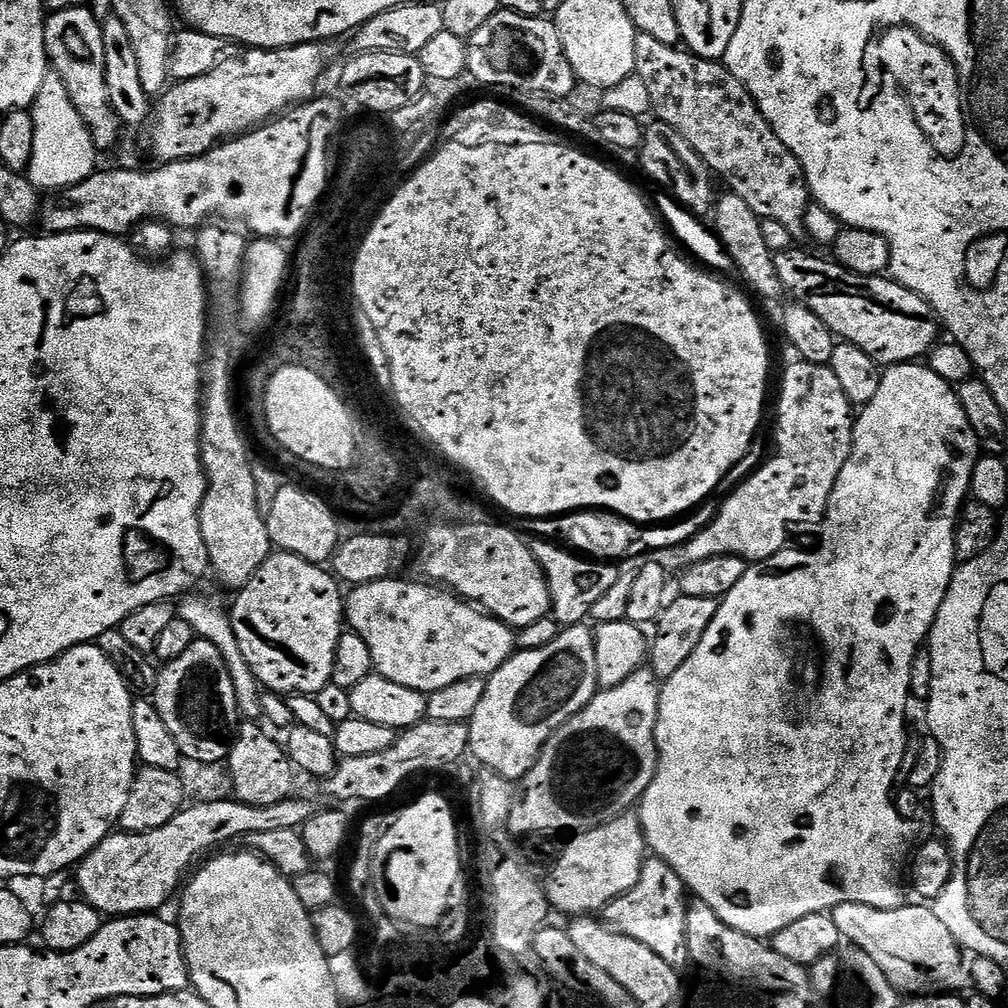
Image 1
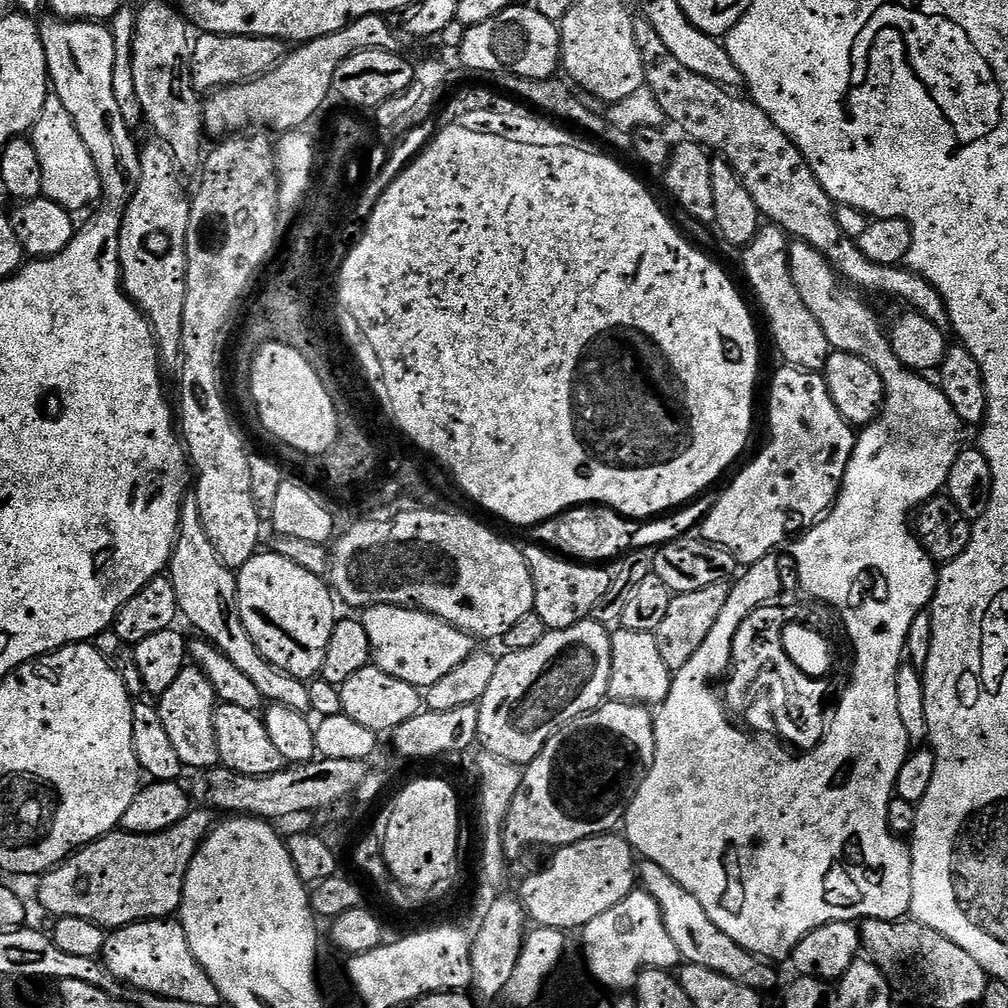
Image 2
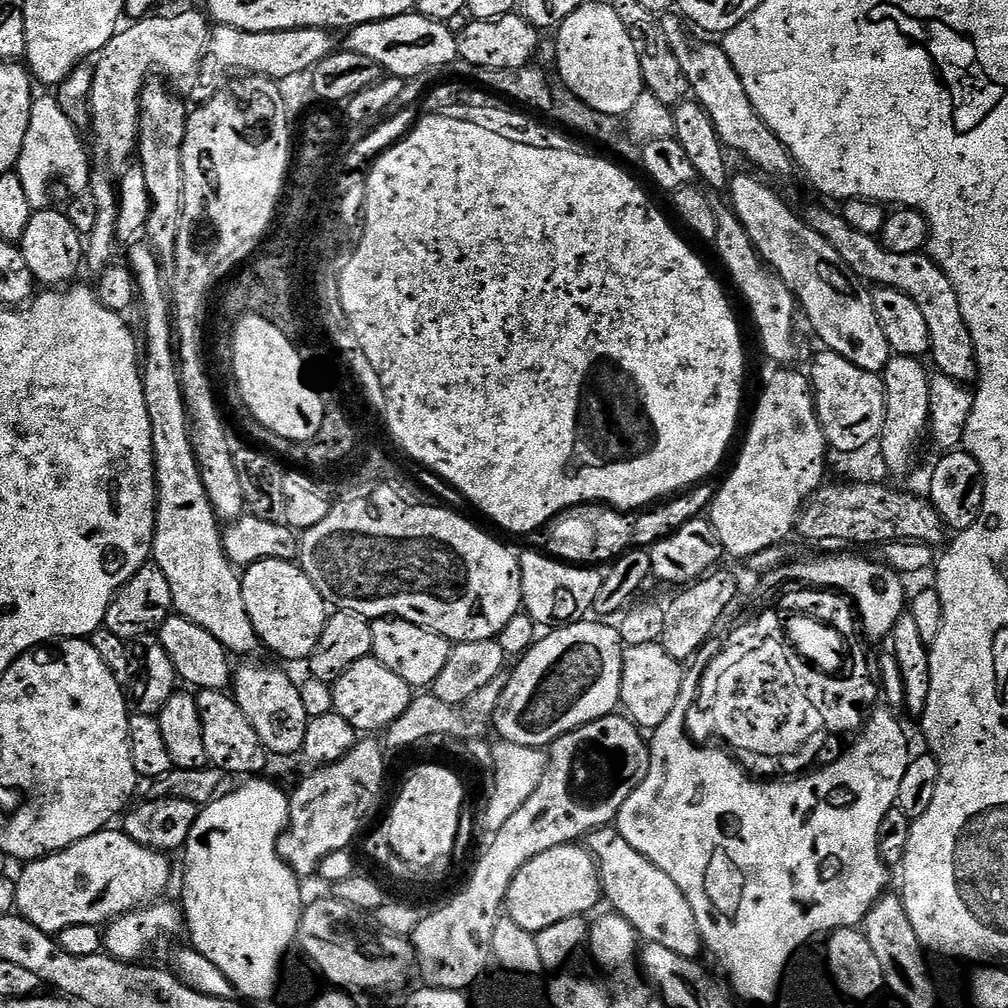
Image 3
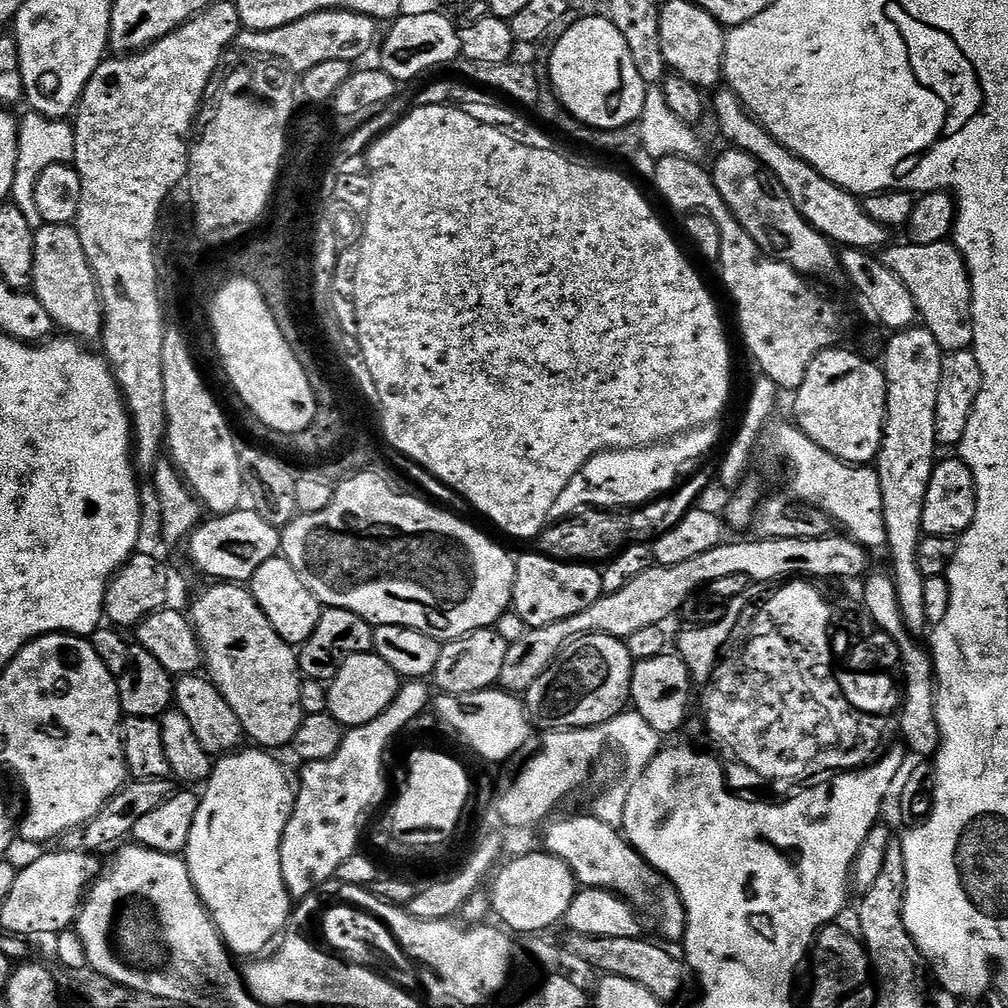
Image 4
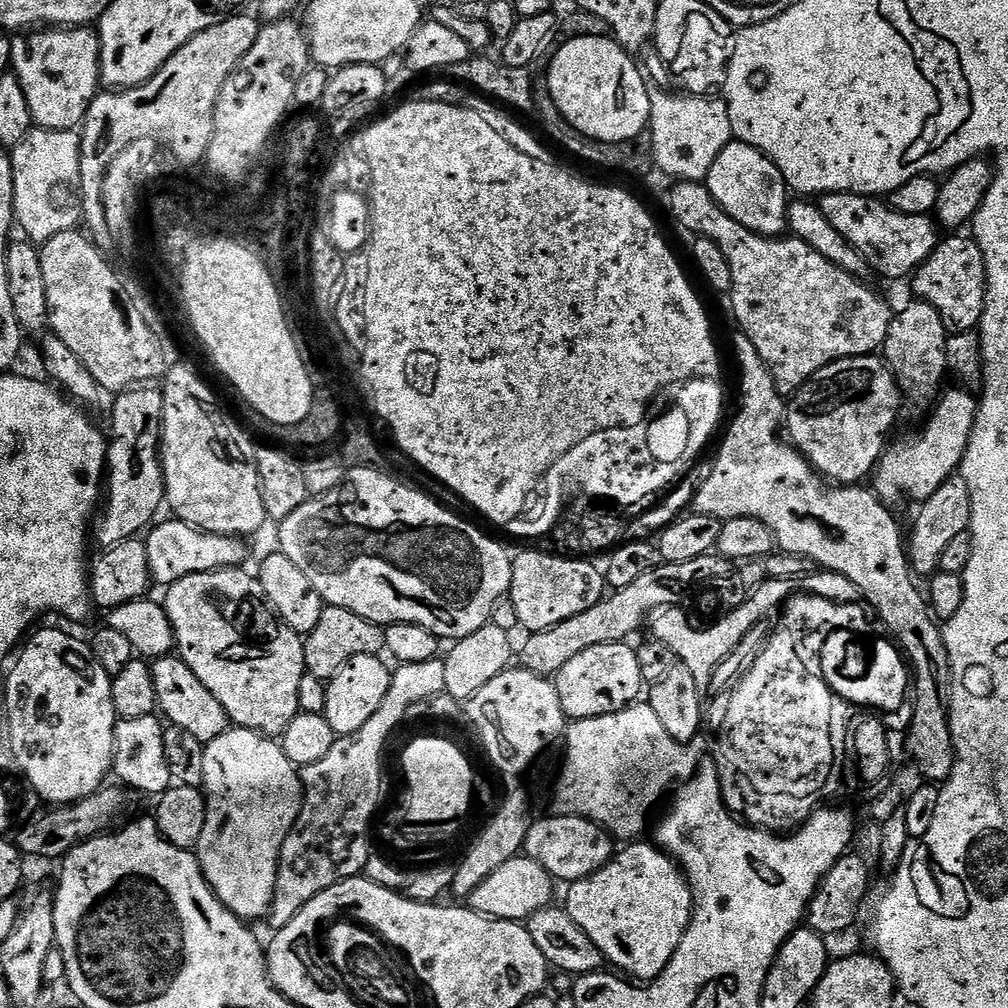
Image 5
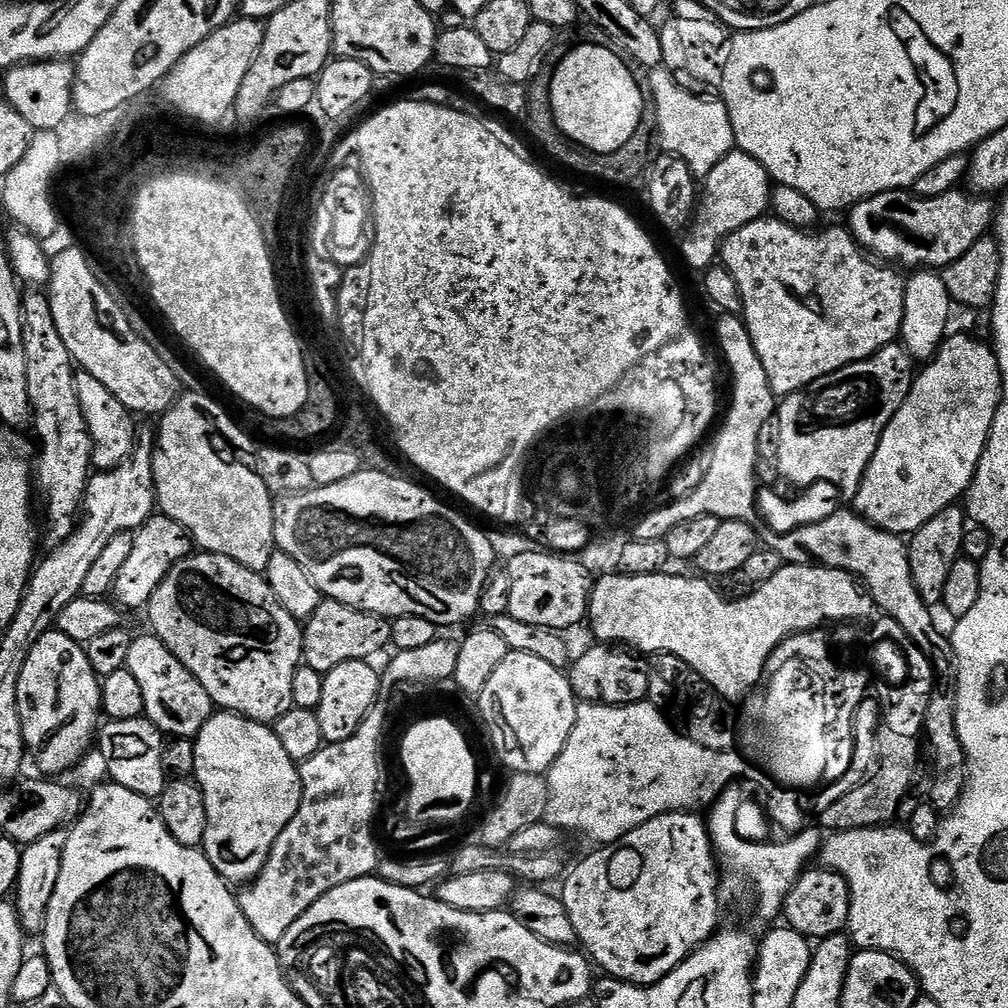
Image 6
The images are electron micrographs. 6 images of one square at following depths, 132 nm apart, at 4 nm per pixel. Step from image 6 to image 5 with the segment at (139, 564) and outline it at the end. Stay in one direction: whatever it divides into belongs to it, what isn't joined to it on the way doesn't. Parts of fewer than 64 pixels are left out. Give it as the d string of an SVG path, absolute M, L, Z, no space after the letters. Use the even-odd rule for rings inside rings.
M168 518L165 524L159 524L146 536L152 579L157 585L167 586L190 574L202 574L215 568L238 568L247 565L248 548L244 545L247 543L239 536L203 532L201 528L195 528L175 518Z

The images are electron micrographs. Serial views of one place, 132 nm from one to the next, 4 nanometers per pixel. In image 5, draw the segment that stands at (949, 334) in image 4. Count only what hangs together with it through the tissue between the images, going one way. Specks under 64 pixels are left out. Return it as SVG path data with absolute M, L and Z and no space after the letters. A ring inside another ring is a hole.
M964 234L945 235L948 237L937 243L934 254L930 254L930 258L926 258L926 262L922 262L919 270L910 277L915 295L938 310L942 322L952 334L979 329L988 285L986 262L978 242L971 235L960 235Z

